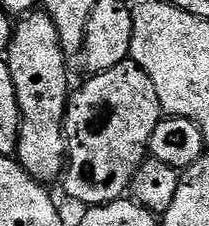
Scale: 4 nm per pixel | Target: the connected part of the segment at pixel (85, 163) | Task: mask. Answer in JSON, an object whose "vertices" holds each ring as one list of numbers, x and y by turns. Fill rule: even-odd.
{"vertices":[[124,61,108,72,90,74,82,87,75,89,66,104,66,165,60,179,60,186,66,189,70,198,83,202,83,207,103,206,123,197,133,187,136,172,148,157,150,141,156,132,156,124,164,115,160,96,156,96,156,84,137,64]]}

